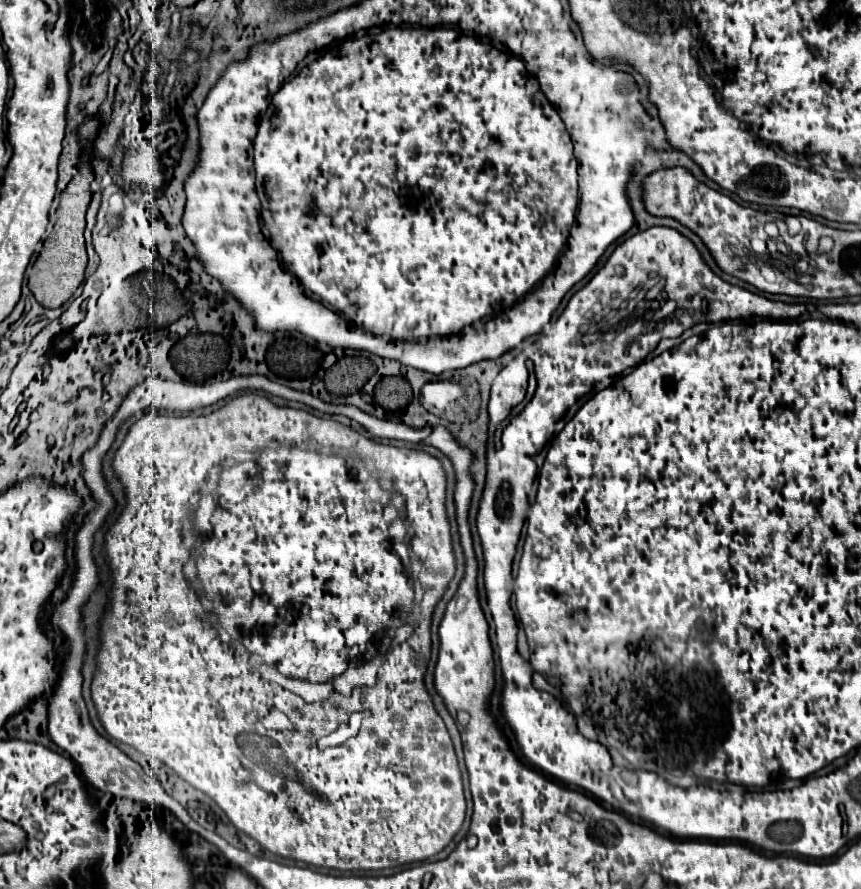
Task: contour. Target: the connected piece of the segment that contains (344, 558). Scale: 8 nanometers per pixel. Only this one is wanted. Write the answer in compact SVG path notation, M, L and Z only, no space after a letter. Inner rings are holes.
M245 392L245 393L242 393L242 394L239 394L239 395L237 395L237 396L236 396L236 397L234 397L234 398L233 398L233 399L232 399L232 402L228 402L228 404L226 404L226 406L222 406L222 408L220 408L220 410L216 410L216 412L212 412L212 414L208 414L208 416L166 416L166 414L158 414L158 412L156 412L156 410L152 410L152 412L148 412L148 414L146 414L146 416L144 416L144 418L142 418L142 420L138 420L138 422L136 422L136 424L134 424L134 426L132 426L132 428L130 428L130 432L128 432L128 436L126 436L126 440L124 440L124 444L122 444L122 448L120 448L120 450L118 450L118 452L116 452L116 456L114 456L114 470L116 470L116 474L118 474L118 476L120 476L120 480L122 480L122 482L124 482L124 486L126 486L126 498L128 498L128 504L126 504L126 508L124 508L124 512L122 512L122 514L120 514L120 518L118 518L118 520L116 520L116 524L114 524L114 526L112 526L112 528L110 528L110 530L108 530L108 532L106 532L106 556L108 556L108 562L110 562L110 566L112 566L112 572L114 572L114 584L112 584L112 604L110 604L110 612L108 612L108 614L106 614L106 618L104 618L104 620L102 620L102 648L100 648L100 654L98 654L98 672L96 672L96 676L94 676L94 682L92 682L92 700L94 700L94 706L96 706L96 710L98 710L98 716L100 716L100 720L102 720L102 724L104 724L104 728L106 728L106 732L108 732L108 734L110 734L110 736L112 736L112 738L116 738L116 740L115 740L115 739L114 739L114 744L115 744L115 745L116 745L116 746L118 746L118 748L120 748L120 742L122 742L122 744L126 744L126 746L132 746L132 748L134 748L134 750L138 750L138 752L140 752L140 754L144 754L144 756L145 756L145 757L146 757L146 758L148 758L148 760L158 760L158 762L164 762L164 764L166 764L166 766L168 766L168 768L172 768L172 770L174 770L174 772L176 772L176 774L178 774L178 776L180 776L180 778L184 778L184 780L186 780L186 782L188 782L188 784L192 784L192 786L194 786L194 788L198 788L198 790L202 790L202 792L204 792L204 794L208 794L208 796L210 796L210 798L212 798L212 800L214 800L214 802L216 802L216 804L218 804L218 806L220 806L220 808L222 808L222 810L224 810L224 812L226 812L226 816L228 816L228 818L230 818L230 822L232 822L232 824L234 824L234 826L236 826L236 828L238 828L238 830L242 830L242 832L244 832L244 834L248 834L248 836L250 836L250 838L254 838L254 840L256 840L256 842L258 842L258 844L260 844L260 846L262 846L262 848L266 848L266 850L270 850L270 852L274 852L274 854L278 854L278 856L284 856L284 858L294 858L294 860L298 860L298 862L304 862L304 864L312 864L312 866L318 866L318 868L332 868L332 870L342 870L342 872L358 872L358 870L362 870L362 872L364 872L364 870L382 870L382 868L394 868L394 866L402 866L402 864L410 864L410 862L418 862L418 860L426 860L426 858L432 858L432 856L434 856L434 854L438 854L438 852L440 852L440 850L442 850L442 848L444 848L444 846L446 846L446 844L448 844L448 842L450 842L450 840L452 840L452 838L454 838L454 834L456 834L456 832L458 832L458 830L460 830L460 826L462 826L462 822L464 822L464 814L466 814L466 800L464 800L464 788L462 788L462 776L460 776L460 770L458 770L458 760L456 760L456 754L454 754L454 746L452 746L452 740L450 740L450 736L448 736L448 732L446 732L446 726L444 726L444 722L442 722L442 718L440 718L440 716L438 716L438 714L436 714L436 710L434 710L434 706L432 706L432 700L430 700L430 696L428 696L428 692L426 692L426 688L424 688L424 672L426 672L426 666L428 666L428 660L430 660L430 618L432 618L432 612L434 612L434 606L436 606L436 602L438 602L438 600L440 600L440 596L442 596L442 592L444 592L444 590L446 590L446 586L448 586L448 582L450 582L450 580L452 580L452 576L454 576L454 568L456 568L456 566L454 566L454 554L452 554L452 544L450 544L450 526L448 526L448 516L446 516L446 506L444 506L444 502L446 502L446 474L444 474L444 470L442 470L442 466L440 466L440 462L438 462L438 460L436 460L436 458L432 458L432 456L430 456L430 454L426 454L426 452L414 452L414 450L408 450L408 448L394 448L394 446L386 446L386 444L378 444L378 442L372 442L372 440L368 440L368 438L364 438L364 436L360 436L360 434L356 434L356 432L354 432L354 430L350 430L350 428L346 428L346 426L342 426L342 424L336 424L336 421L334 421L334 420L332 420L332 419L331 419L331 418L327 418L327 417L323 417L323 418L322 418L322 417L318 417L318 416L316 416L316 415L314 415L314 414L312 414L312 413L310 413L310 412L307 412L307 411L305 411L305 410L302 410L302 409L299 409L299 410L298 410L298 409L295 409L295 410L292 410L292 408L290 408L290 407L285 407L285 406L284 406L284 407L282 407L282 406L277 406L277 405L275 405L275 404L272 404L272 402L270 402L270 400L268 400L268 397L267 397L267 396L265 396L265 395L263 395L263 394L260 394L260 393L250 393L250 392ZM232 450L236 450L236 452L260 452L260 450L262 450L262 452L260 452L260 456L258 456L258 460L256 460L256 461L254 461L254 456L238 456L238 454L234 454L234 453L233 453L233 454L232 454ZM348 450L354 450L354 454L358 454L358 456L360 456L360 458L362 458L362 460L364 460L364 464L366 464L366 466L362 466L362 464L356 464L356 462L352 462L352 458L348 458L348 456L346 456L346 458L344 458L344 456L343 456L343 455L341 455L341 454L346 454L346 452L348 452ZM376 475L377 475L377 476L378 476L378 477L379 477L379 475L391 475L391 483L392 483L392 488L390 488L390 492L392 492L392 494L400 494L400 496L404 496L404 508L406 508L406 520L408 520L408 524L410 524L410 526L412 526L412 532L414 532L414 536L412 536L412 538L410 538L410 540L408 540L408 544L410 544L410 548L412 548L412 550L418 550L418 562L420 562L420 564L422 564L422 570L420 570L420 572L419 572L419 575L420 575L420 578L410 578L410 558L408 558L408 552L410 552L410 550L408 550L408 546L406 546L406 544L404 544L404 536L406 536L406 522L404 522L404 520L402 520L402 518L400 518L400 510L396 510L396 508L394 508L394 506L390 506L390 504L388 504L388 502L390 502L390 494L388 494L388 492L384 492L384 490L382 490L382 488L380 488L380 486L378 486L378 480L376 480ZM190 503L191 503L191 504L192 504L192 505L193 505L193 509L194 509L194 507L195 507L195 505L196 505L196 504L197 504L197 503L198 503L198 506L196 506L196 510L194 510L194 520L196 520L196 528L198 528L198 530L200 530L200 534L202 534L202 536L204 536L204 538L202 538L202 540L200 540L200 544L198 544L198 550L196 550L196 560L198 560L198 578L200 578L200 588L202 588L202 590L204 590L204 592L206 592L206 596L208 596L208 598L210 598L210 600L212 600L212 602L214 602L214 612L216 612L216 614L218 614L218 618L220 618L220 624L222 624L222 626L224 626L224 628L226 628L226 630L228 630L228 634L230 634L230 638L232 638L232 640L236 640L236 641L232 641L232 640L231 640L231 639L228 639L228 638L226 638L226 635L227 635L227 634L226 634L226 633L225 633L225 631L224 631L224 630L223 630L223 628L222 628L222 626L220 626L220 625L219 625L219 624L218 624L218 622L217 622L217 619L216 619L216 618L215 618L215 617L214 617L214 616L213 616L213 615L212 615L212 613L211 613L211 612L208 612L208 611L206 611L206 610L205 610L205 609L204 609L204 603L203 603L203 610L202 610L202 598L200 598L200 590L199 590L199 589L197 589L197 588L196 588L196 585L195 585L195 582L193 582L193 581L191 581L191 583L192 583L192 586L190 586L190 580L186 580L186 576L184 576L184 572L182 572L182 568L184 568L184 564L186 564L186 560L188 560L188 556L186 556L186 546L184 546L184 532L182 532L182 530L184 530L184 528L182 528L182 526L184 526L184 522L182 522L182 516L184 516L184 508L192 508L192 506L190 506ZM416 580L418 580L418 583L420 583L420 584L422 584L422 588L424 588L424 594L422 594L422 602L420 602L420 608L422 608L422 612L420 612L420 618L418 618L418 622L414 622L414 624L412 624L412 636L410 636L410 638L408 638L408 640L406 640L406 642L402 642L402 644L398 644L398 646L396 646L396 648L392 648L392 650L390 650L390 654L388 654L388 658L386 658L386 662L384 662L384 664L382 664L382 668L380 668L380 670L378 670L378 680L376 680L376 686L372 686L372 688L356 688L356 690L354 690L354 692L352 692L352 696L348 696L348 698L346 698L346 696L340 696L340 694L339 694L339 693L338 693L338 692L337 692L337 691L336 691L336 690L334 690L334 691L333 691L333 693L332 693L332 695L331 695L331 698L329 698L329 700L328 700L328 701L325 701L325 702L315 702L315 703L313 703L313 704L312 704L312 703L306 703L306 702L305 702L305 701L304 701L304 700L303 700L303 699L302 699L302 698L301 698L301 697L299 697L299 696L298 696L298 695L295 695L295 694L294 694L294 693L292 693L292 692L290 692L290 691L289 691L289 690L287 690L287 689L286 689L286 688L283 688L283 687L281 687L281 686L279 686L279 685L278 685L278 684L275 684L275 683L271 683L271 682L269 682L269 681L266 681L266 680L265 680L265 679L264 679L264 678L263 678L263 676L262 676L262 674L261 674L261 671L268 671L268 670L270 670L270 668L278 668L278 670L280 670L280 672L282 672L282 674L286 674L286 676L292 676L292 678L308 678L308 680L312 680L312 682L326 682L326 680L328 680L328 678L330 678L330 676L336 676L336 674L342 674L342 672L344 672L344 670L346 670L346 668L348 668L348 664L354 664L354 666L356 666L356 664L360 664L360 662L362 662L362 660L366 660L366 658L372 658L372 656L374 656L374 652L376 652L376 648L378 648L378 644L380 644L380 642L382 642L382 638L384 638L384 632L386 632L386 630L388 630L388 628L390 628L390 626L392 626L392 622L394 622L394 618L400 618L400 620L404 620L404 618L406 618L406 616L408 616L408 614L410 614L410 606L412 606L412 600L414 600L414 590L415 590L415 583L416 583L416 582L415 582L415 581L416 581ZM206 628L215 628L215 630L216 630L216 634L217 634L217 636L216 636L216 634L206 634ZM256 664L258 664L258 670L260 670L260 675L261 675L261 676L262 676L262 680L264 680L264 682L266 682L266 686L268 686L268 684L270 684L270 686L272 686L272 690L276 690L276 694L274 694L274 696L276 696L276 698L278 698L278 702L280 702L280 698L282 698L282 700L284 700L284 702L286 702L286 698L288 698L288 700L290 700L290 702L304 702L304 704L310 704L310 706L312 706L312 714L310 714L310 716L304 716L304 720L306 720L306 726L308 726L308 728L310 728L310 732L292 732L292 730L294 730L294 724L292 724L292 722L290 722L290 718L288 718L288 716L286 716L286 714L284 714L284 712L282 712L282 710L278 710L278 708L274 708L274 706L272 706L272 708L270 708L270 710L268 710L268 714L266 714L266 716L264 716L264 718L262 718L262 720L258 720L258 714L256 714L256 710L252 710L252 696L254 696L254 692L252 692L252 690L262 690L262 688L258 688L258 684L254 684L254 680L250 680L250 666L256 666ZM262 728L266 728L266 730L268 730L268 732L270 732L270 730L276 730L276 732L286 732L286 730L288 730L288 732L290 732L290 738L288 738L288 742L286 742L286 740L284 740L284 738L278 738L278 736L276 736L276 738L274 738L274 736L268 736L268 734L266 734L266 732L264 732L264 730L262 730ZM331 734L332 734L332 735L334 735L334 737L335 737L335 736L337 736L337 735L338 735L338 739L339 739L339 740L324 740L324 741L325 741L325 744L320 744L320 742L322 742L322 740L320 740L320 739L323 739L323 738L325 738L325 737L328 737L328 736L329 736L329 735L331 735ZM294 736L306 736L306 738L308 738L308 742L306 742L306 744L304 744L304 746L302 746L302 744L300 744L300 742L296 742L296 740L298 740L298 738L294 738Z

